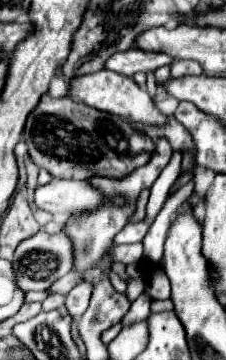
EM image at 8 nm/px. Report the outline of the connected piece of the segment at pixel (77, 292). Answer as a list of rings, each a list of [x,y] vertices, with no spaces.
[[[81,283],[81,285],[75,285],[67,299],[65,299],[65,305],[67,309],[71,311],[73,317],[81,317],[81,313],[85,313],[87,305],[89,305],[89,297],[91,297],[91,285],[89,283]]]

